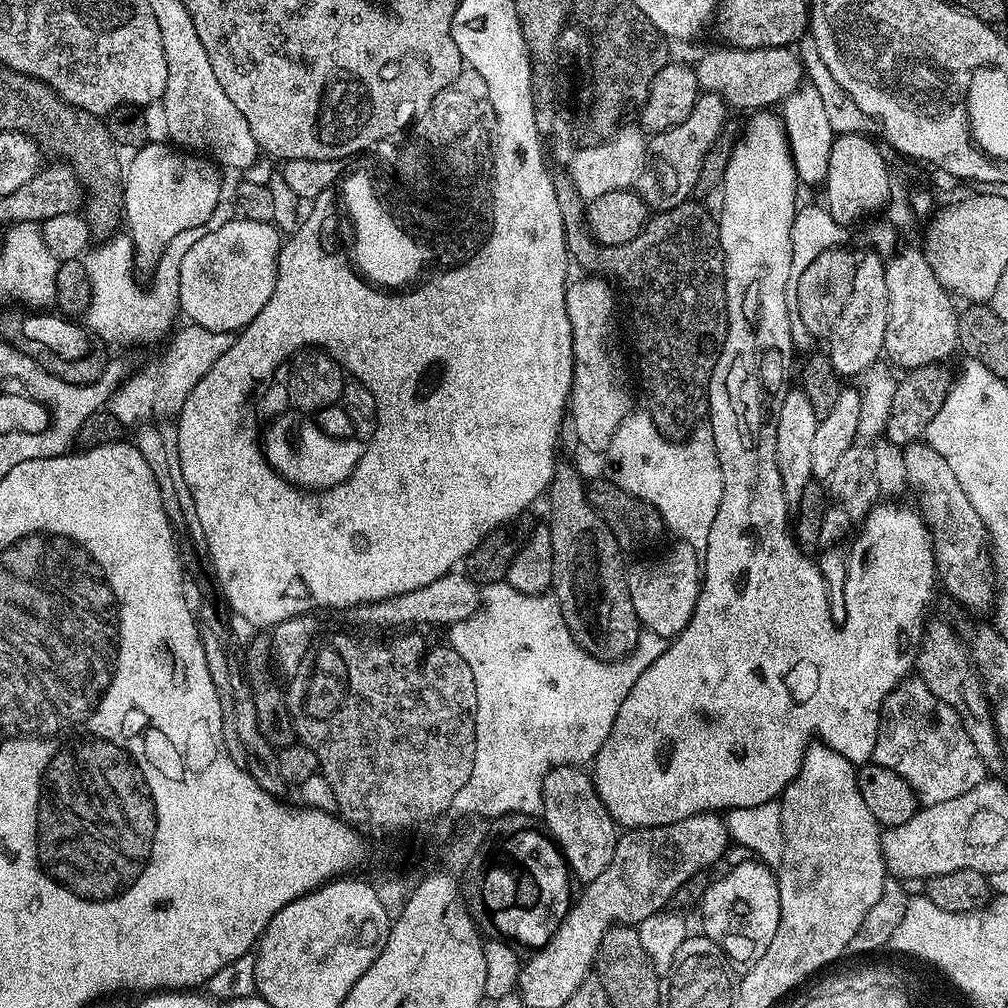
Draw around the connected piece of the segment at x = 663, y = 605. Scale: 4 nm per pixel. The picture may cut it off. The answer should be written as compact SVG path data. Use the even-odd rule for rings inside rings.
M677 541L662 556L642 562L628 572L628 589L636 616L650 632L674 638L693 616L697 594L702 587L700 554L689 543Z

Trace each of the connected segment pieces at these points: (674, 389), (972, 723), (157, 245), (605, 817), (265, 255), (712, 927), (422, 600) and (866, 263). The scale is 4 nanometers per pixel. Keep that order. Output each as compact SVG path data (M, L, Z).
M564 170L552 172L554 198L558 198L558 214L562 214L562 230L564 231L564 240L568 243L569 257L574 261L575 267L577 264L584 271L581 273L591 274L596 278L611 278L614 281L615 287L619 291L620 288L624 291L624 296L628 299L629 306L632 307L631 339L634 340L640 336L640 341L634 344L634 351L636 351L636 368L640 371L640 388L644 391L645 402L648 403L645 404L646 410L652 416L652 421L656 423L656 429L662 435L668 437L670 440L679 442L685 439L691 433L692 429L697 427L709 415L710 385L712 383L712 371L716 365L712 360L712 352L720 352L716 349L716 340L724 340L726 338L726 330L728 329L728 307L726 306L726 290L724 289L724 251L722 250L722 242L720 241L720 225L717 217L713 213L711 216L702 205L689 202L682 206L674 206L674 210L666 210L665 212L656 212L655 214L649 215L648 222L638 234L638 238L634 238L617 248L606 246L605 244L599 244L592 237L592 233L589 232L586 219L586 202L578 194L578 190L574 186L572 179L568 177L568 179L564 180L566 176L567 171Z
M927 621L924 636L920 639L920 653L916 656L915 671L918 673L918 679L935 696L942 698L942 702L949 704L960 715L962 726L966 726L966 734L970 734L970 742L974 742L974 750L978 750L985 765L992 766L1002 754L1002 747L996 736L990 696L976 672L967 647L962 643L958 632L946 621Z
M149 142L143 148L135 149L132 161L126 164L126 183L122 188L122 216L128 220L127 231L133 242L133 262L135 267L146 274L159 264L167 244L180 231L196 225L207 225L212 220L214 210L222 203L220 196L220 172L211 159L200 154L181 150L168 142Z
M557 764L544 775L542 782L542 798L544 810L542 813L543 827L547 829L556 847L564 854L564 863L568 865L571 875L587 882L598 878L610 866L610 858L614 858L616 841L618 839L618 825L608 813L608 807L598 798L595 788L592 787L591 775L583 767L571 764Z
M233 218L224 224L216 224L209 227L208 232L203 234L198 242L187 251L181 264L181 278L178 282L179 311L189 316L191 323L198 328L206 330L214 330L215 332L237 333L243 330L250 322L254 322L254 318L258 318L258 314L262 310L262 306L266 306L266 302L270 302L270 294L274 294L274 282L276 281L276 271L278 270L278 258L280 257L280 249L282 247L282 233L273 223L254 222L253 220L245 220L243 218Z
M757 860L744 861L741 865L736 865L733 868L727 869L724 872L725 876L721 880L715 879L705 892L704 899L698 905L698 912L704 915L704 928L702 928L703 935L710 937L710 939L724 952L729 961L733 965L741 964L747 966L758 962L758 958L762 958L762 954L766 954L766 946L770 946L770 941L774 939L774 930L778 930L778 918L780 917L780 881L777 873L773 871L769 865Z
M453 570L442 578L430 582L430 586L422 586L418 590L410 590L406 594L398 594L394 598L379 600L373 604L360 604L351 609L350 616L356 624L369 624L372 628L400 628L396 630L408 630L411 624L444 624L451 626L470 618L480 607L480 592L478 586L463 571Z
M868 250L864 257L861 255L856 261L850 302L846 302L846 310L842 310L842 318L838 318L826 347L826 355L832 360L834 370L841 378L859 377L881 359L888 317L885 263L885 257L875 250Z

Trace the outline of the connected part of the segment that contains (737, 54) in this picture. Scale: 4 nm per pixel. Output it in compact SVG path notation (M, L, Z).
M720 46L717 52L708 52L694 64L699 87L722 97L733 109L768 110L794 94L805 79L804 68L792 48L729 48Z

